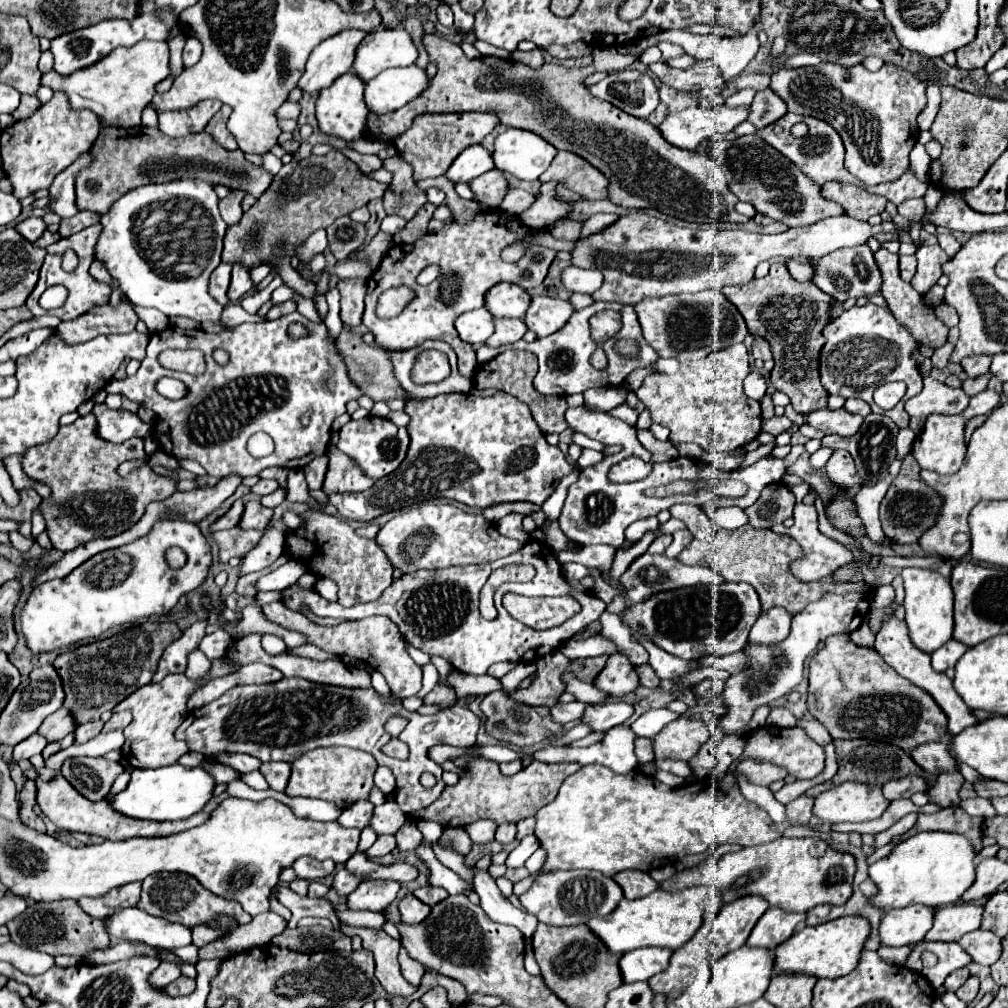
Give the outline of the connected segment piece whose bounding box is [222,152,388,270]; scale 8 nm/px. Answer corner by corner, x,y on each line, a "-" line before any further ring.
334,152
334,160
328,162
290,162
274,176
266,194
244,212
236,226
228,226
224,236
222,262
240,264
252,270
260,264
274,266
274,248
282,248
286,256
294,256
296,248
306,242
306,238
318,230
328,228
336,218
350,214
352,210
368,204
372,198
384,196
388,184
366,178
358,166
342,154

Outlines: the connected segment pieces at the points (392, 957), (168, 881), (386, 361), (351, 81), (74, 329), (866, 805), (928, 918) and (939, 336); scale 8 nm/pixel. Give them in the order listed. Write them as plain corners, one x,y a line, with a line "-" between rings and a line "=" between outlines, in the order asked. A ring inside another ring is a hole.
344,926
342,932
346,936
360,936
364,942
364,948
370,950
374,954
374,962
376,962
376,978
380,980
382,988
388,994
394,996
410,996
416,992
416,986
412,986
410,982
404,980
404,976
400,974
400,966
398,966
398,950
400,950
400,942
390,938
386,932
378,932
378,930
368,930
368,928
350,928
=
164,872
164,874
148,876
142,884
142,898
138,902
138,908
144,912
152,912
152,916
166,918
170,922
178,922
184,926
204,924
204,922
212,920
216,914
234,916
240,924
246,924
252,920
246,912
242,912
242,906
236,900
220,898
218,894
212,894
194,876
184,874
184,872
172,872
172,874
=
342,330
342,334
336,340
336,350
342,356
346,370
350,372
348,378
360,388
360,392
368,394
372,400
390,400
390,398
402,398
402,400
414,400
396,380
394,376
394,368
392,368
392,360
388,358
388,354
384,350
376,350
374,346
366,346
362,342
360,336
350,334
348,330
=
346,72
342,78
336,78
336,82
328,90
322,90
322,94
316,100
318,130
326,136
334,136
346,142
364,138
368,108
362,100
362,92
364,92
364,82
360,82
360,78
356,78
356,74
352,72
=
122,302
118,308
96,306
92,312
82,314
80,318
62,322
56,328
56,334
68,344
82,344
96,336
110,334
128,334
134,330
138,322
136,312
128,302
=
844,782
814,798
812,814
822,822
866,822
882,816
890,802
882,796
882,786
=
908,906
904,910
890,910
880,920
880,944
882,946
908,946
924,938
932,926
934,910
928,906
=
880,248
878,252
874,252
874,258
876,258
876,264
878,264
878,268
882,272
882,278
884,278
884,292
882,292
882,296
886,298
886,302
888,302
892,314
896,316
896,320
904,328
908,328
908,332
912,334
912,338
918,344
924,344
924,346
928,346
932,350
942,348
946,344
946,340
948,340
948,328
938,318
934,318
932,308
928,310
928,306
924,304
922,296
916,294
916,290
910,284
902,282
900,274
898,274
898,254
892,254
892,252

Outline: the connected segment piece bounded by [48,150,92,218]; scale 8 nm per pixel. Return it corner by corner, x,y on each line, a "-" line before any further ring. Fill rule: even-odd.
90,150
84,152
78,158
78,162
80,162
80,166
72,164
66,170
62,170
62,174
58,174
52,182
52,186
48,188
48,198
50,198
48,208
62,218
74,216
78,212
76,202
74,202
74,178
78,176
76,172
80,172
82,168
86,168
92,162

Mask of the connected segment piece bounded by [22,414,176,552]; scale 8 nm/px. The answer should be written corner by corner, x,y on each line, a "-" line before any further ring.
94,414
80,416
74,424
62,426
50,442
32,446
22,454
24,472
52,488
52,496
42,500
42,512
52,546
62,552
92,538
108,538
132,528
150,502
164,500
176,492
176,482
158,476
150,466
142,466
128,478
120,478
116,474
120,462
146,454
144,438
130,438
122,444
112,444
98,436
96,426

